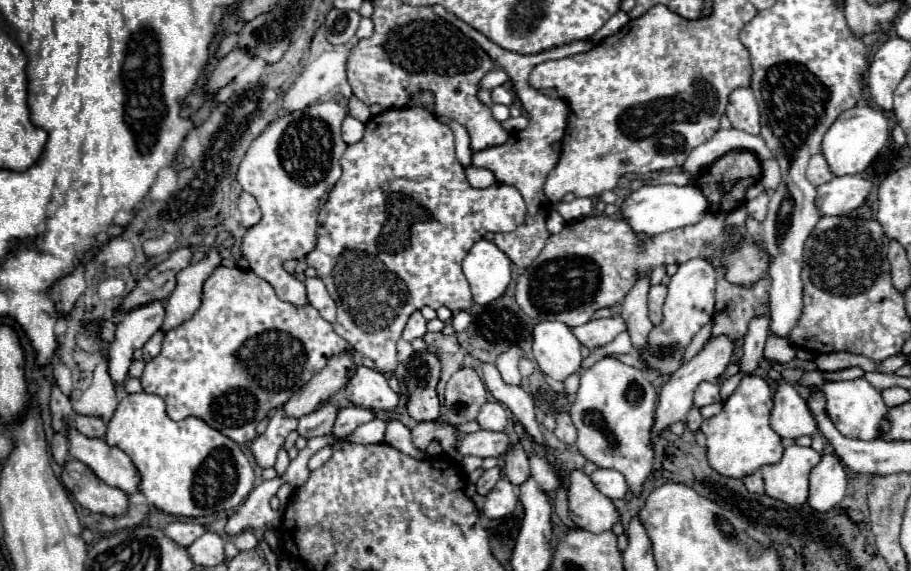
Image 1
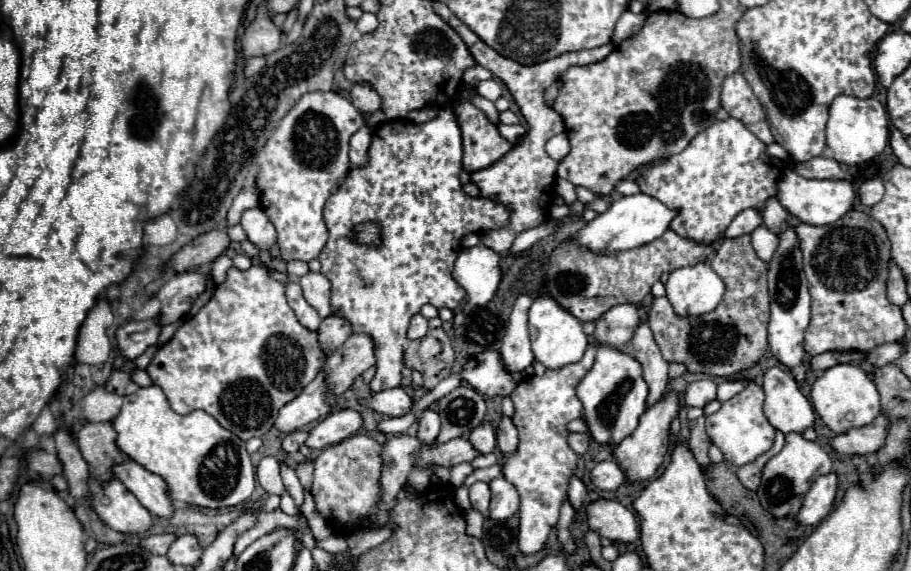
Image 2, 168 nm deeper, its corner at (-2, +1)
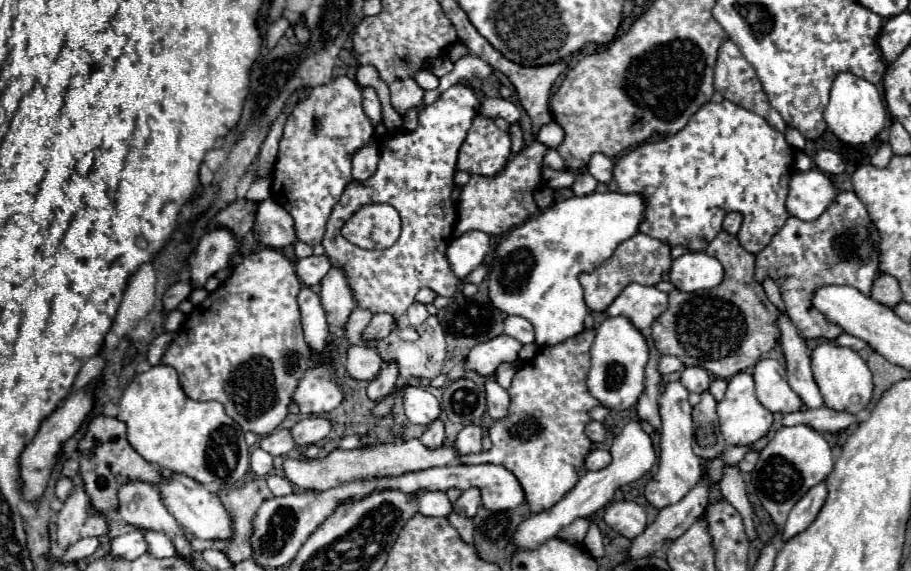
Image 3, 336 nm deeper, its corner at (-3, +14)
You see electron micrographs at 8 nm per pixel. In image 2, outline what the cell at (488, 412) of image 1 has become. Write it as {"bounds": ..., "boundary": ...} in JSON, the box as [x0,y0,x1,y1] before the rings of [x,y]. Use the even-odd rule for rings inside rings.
{"bounds":[468,424,496,454],"boundary":[[[480,424],[478,428],[474,428],[468,440],[474,450],[478,450],[478,454],[490,454],[496,448],[496,432],[490,424]]]}

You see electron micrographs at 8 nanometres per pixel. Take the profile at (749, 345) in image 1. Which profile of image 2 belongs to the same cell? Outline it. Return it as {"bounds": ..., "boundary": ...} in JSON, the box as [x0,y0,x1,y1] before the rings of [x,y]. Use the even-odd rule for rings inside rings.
{"bounds":[718,380,748,402],"boundary":[[[724,380],[718,384],[718,400],[720,402],[726,402],[730,400],[732,396],[736,396],[748,382],[742,382],[742,380]]]}

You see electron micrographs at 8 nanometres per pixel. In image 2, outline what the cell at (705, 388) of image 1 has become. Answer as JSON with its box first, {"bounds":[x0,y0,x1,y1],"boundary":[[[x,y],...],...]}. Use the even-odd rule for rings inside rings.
{"bounds":[684,378,716,408],"boundary":[[[710,378],[690,382],[686,392],[684,392],[684,402],[686,406],[698,406],[704,408],[710,400],[716,398],[716,384]]]}

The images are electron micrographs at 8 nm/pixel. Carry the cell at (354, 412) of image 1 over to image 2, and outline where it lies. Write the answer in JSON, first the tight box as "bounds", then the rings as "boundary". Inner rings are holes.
{"bounds":[304,410,362,450],"boundary":[[[334,410],[314,428],[310,428],[304,444],[312,450],[322,450],[328,444],[336,444],[350,438],[352,434],[360,432],[360,428],[362,428],[362,418],[356,410]]]}

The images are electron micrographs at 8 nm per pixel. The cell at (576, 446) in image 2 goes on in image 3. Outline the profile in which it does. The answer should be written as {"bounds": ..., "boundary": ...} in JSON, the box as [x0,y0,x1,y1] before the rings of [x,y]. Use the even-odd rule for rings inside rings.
{"bounds":[585,421,605,441],"boundary":[[[591,421],[591,423],[585,427],[585,435],[587,435],[591,441],[603,441],[603,439],[605,439],[605,427],[603,427],[603,423]]]}

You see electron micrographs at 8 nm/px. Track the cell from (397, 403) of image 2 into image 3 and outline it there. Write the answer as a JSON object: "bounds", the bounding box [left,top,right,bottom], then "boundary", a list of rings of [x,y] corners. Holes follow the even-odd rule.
{"bounds":[399,385,441,425],"boundary":[[[403,385],[399,391],[403,395],[405,415],[411,423],[429,425],[433,419],[437,419],[441,415],[439,401],[427,389],[413,387],[413,385]]]}

